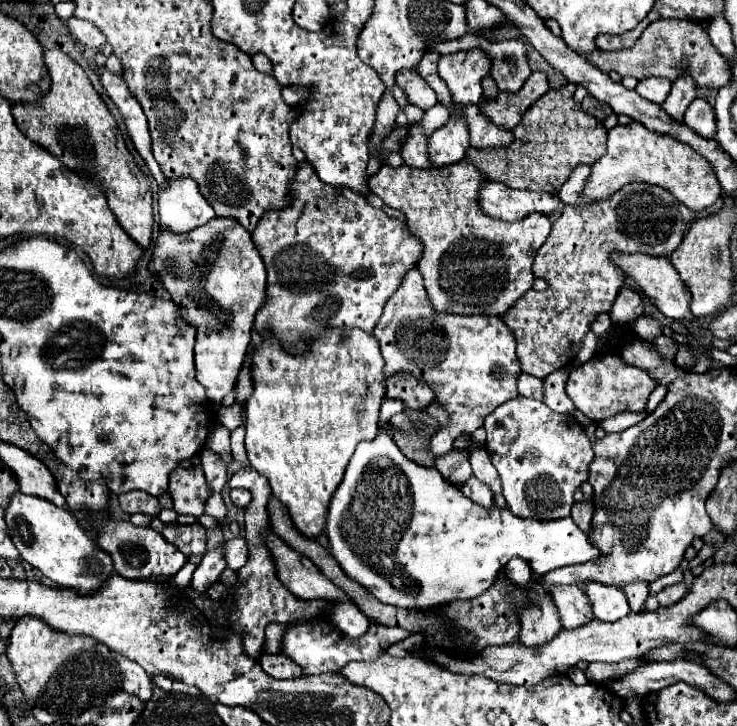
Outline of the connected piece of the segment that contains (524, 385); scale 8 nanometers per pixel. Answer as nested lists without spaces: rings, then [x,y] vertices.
[[[521,374],[519,382],[517,382],[519,394],[525,398],[533,398],[533,400],[543,400],[543,392],[545,392],[545,380],[539,380],[535,376],[529,374]]]

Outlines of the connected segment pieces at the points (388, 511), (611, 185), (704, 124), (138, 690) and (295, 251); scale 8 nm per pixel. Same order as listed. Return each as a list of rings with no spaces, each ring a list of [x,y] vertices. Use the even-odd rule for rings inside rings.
[[[387,398],[383,402],[379,414],[379,434],[375,440],[357,446],[353,458],[349,460],[345,478],[329,504],[325,528],[331,554],[341,564],[345,574],[363,584],[377,600],[401,608],[429,608],[483,594],[503,572],[505,564],[515,556],[523,558],[537,576],[543,576],[555,568],[589,562],[599,556],[599,550],[589,544],[587,534],[581,532],[571,518],[535,520],[519,518],[507,506],[483,508],[467,500],[461,490],[439,474],[439,470],[419,466],[405,458],[385,430],[385,422],[403,410],[405,406],[401,400]]]
[[[641,124],[615,126],[609,130],[607,152],[599,162],[591,166],[591,176],[587,188],[583,192],[581,204],[603,200],[623,188],[629,182],[649,182],[669,190],[679,202],[683,202],[691,210],[703,210],[721,196],[719,182],[715,178],[713,168],[687,144],[679,144],[671,136],[661,136],[657,132],[647,130]]]
[[[697,98],[691,102],[691,106],[685,112],[683,122],[700,136],[713,139],[716,134],[717,120],[711,104],[703,98]]]
[[[115,654],[115,658],[117,658],[117,662],[119,662],[119,666],[121,666],[123,674],[125,674],[123,690],[127,694],[137,696],[143,702],[149,702],[151,694],[153,694],[151,692],[151,678],[149,678],[149,674],[139,664],[135,664],[135,662],[119,656],[119,654]]]
[[[307,162],[299,164],[291,192],[293,202],[285,210],[267,212],[253,232],[253,242],[267,268],[267,302],[255,316],[255,330],[261,334],[273,332],[279,344],[293,354],[305,352],[309,340],[323,336],[321,332],[331,328],[341,328],[343,334],[361,328],[371,334],[385,302],[399,288],[405,272],[417,264],[419,240],[403,228],[405,224],[389,218],[379,208],[371,208],[363,194],[323,184]]]

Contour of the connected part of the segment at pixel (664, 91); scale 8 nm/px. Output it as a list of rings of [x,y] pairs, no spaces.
[[[645,78],[637,84],[635,92],[655,104],[663,104],[669,94],[669,88],[671,88],[671,82],[667,78]]]

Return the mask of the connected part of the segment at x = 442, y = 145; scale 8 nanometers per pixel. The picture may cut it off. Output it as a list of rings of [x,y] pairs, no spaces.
[[[451,110],[449,122],[429,138],[429,158],[433,166],[447,166],[459,162],[470,147],[469,142],[470,136],[464,116],[460,110]]]

